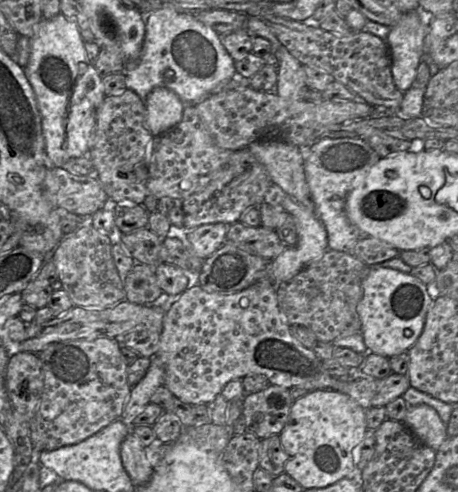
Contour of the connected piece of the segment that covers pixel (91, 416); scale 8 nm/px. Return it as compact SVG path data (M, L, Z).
M118 339L54 342L36 354L40 359L44 376L41 403L30 422L31 440L36 456L42 451L77 444L122 417L131 386L127 378L128 365L121 354L121 343Z

